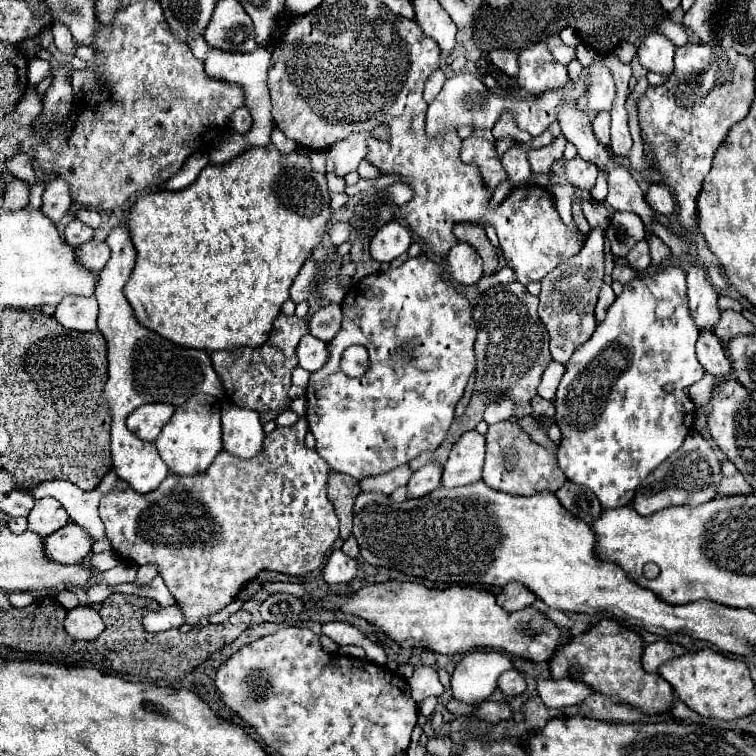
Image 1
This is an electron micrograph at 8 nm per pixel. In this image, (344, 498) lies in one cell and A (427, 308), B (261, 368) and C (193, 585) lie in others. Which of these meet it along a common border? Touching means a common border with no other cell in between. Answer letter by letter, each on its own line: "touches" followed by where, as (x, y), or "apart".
A: touches (345, 473)
B: apart
C: touches (332, 504)

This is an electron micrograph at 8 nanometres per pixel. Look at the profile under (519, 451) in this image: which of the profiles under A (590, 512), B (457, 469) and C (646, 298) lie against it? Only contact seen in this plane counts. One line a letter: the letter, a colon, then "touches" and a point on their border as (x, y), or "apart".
A: touches (560, 486)
B: touches (484, 457)
C: touches (559, 467)

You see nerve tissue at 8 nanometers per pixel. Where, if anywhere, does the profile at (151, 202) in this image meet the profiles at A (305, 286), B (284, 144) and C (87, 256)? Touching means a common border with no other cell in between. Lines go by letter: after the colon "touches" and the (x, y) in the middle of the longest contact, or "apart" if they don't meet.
A: touches (296, 275)
B: touches (282, 151)
C: apart

